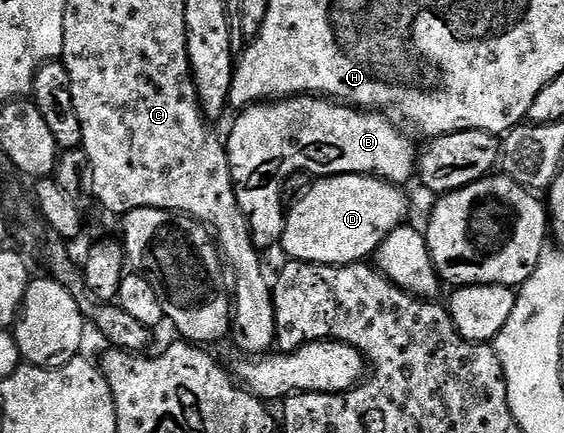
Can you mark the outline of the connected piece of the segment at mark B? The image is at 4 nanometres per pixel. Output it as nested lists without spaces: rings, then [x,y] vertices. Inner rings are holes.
[[[294,96],[258,102],[238,114],[241,115],[229,130],[225,151],[229,153],[229,167],[239,208],[247,216],[253,243],[259,248],[276,247],[280,243],[287,213],[287,207],[281,200],[281,190],[285,187],[285,181],[300,170],[306,170],[317,178],[334,178],[337,174],[368,174],[394,184],[414,181],[417,173],[419,150],[413,147],[414,139],[380,112],[359,110],[320,96]]]

